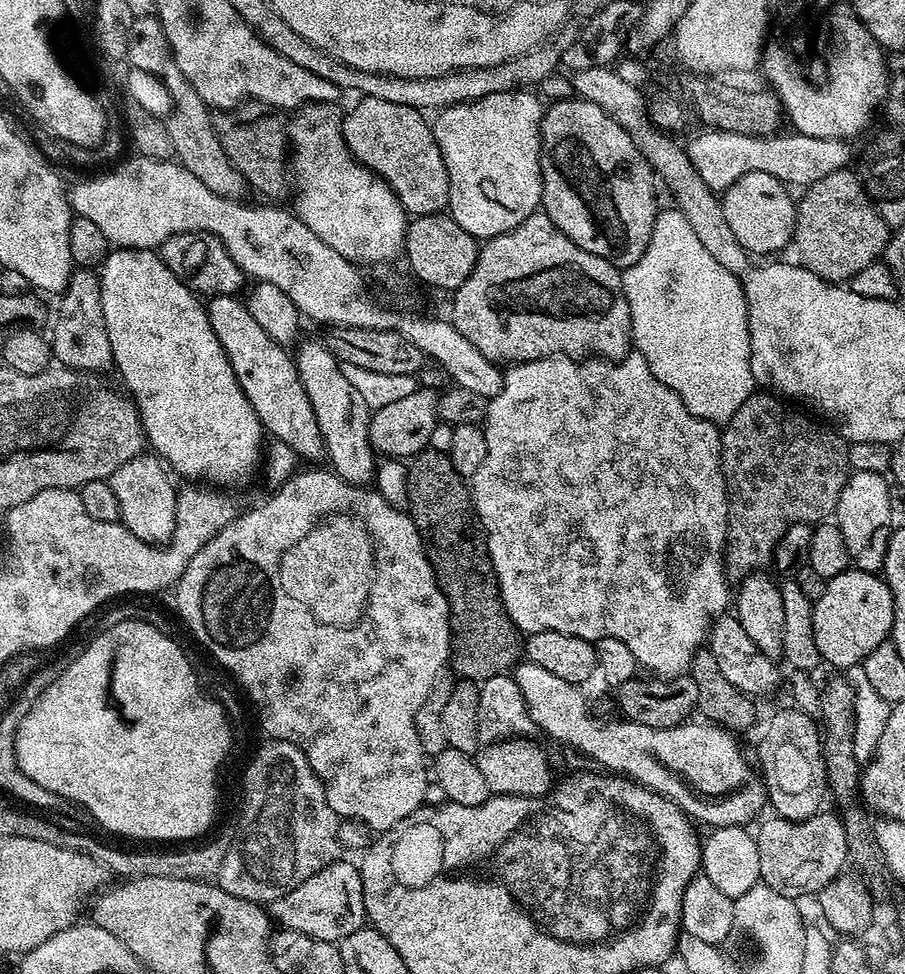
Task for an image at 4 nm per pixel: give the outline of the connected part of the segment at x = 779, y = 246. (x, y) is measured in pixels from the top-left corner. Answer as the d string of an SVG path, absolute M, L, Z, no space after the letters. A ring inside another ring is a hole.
M751 172L742 174L734 186L730 186L722 194L722 211L726 218L726 223L730 225L730 230L734 233L736 241L743 246L745 252L753 257L768 258L771 252L780 252L784 247L793 243L796 234L796 210L797 201L792 200L789 185L783 184L778 178L774 178L765 172Z

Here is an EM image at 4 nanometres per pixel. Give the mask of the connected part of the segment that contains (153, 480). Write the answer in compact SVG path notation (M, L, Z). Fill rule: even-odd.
M155 454L130 458L130 462L118 466L118 470L114 470L114 474L108 477L108 484L114 490L120 507L119 523L130 530L134 538L145 540L147 544L160 544L167 542L174 534L178 488L177 485L172 485L171 479L173 477L166 471L165 461Z

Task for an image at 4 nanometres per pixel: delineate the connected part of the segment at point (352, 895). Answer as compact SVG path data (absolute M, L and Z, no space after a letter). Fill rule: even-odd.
M347 859L336 860L330 866L318 870L306 882L294 886L282 898L273 900L270 905L270 916L281 929L298 931L312 938L336 944L346 934L365 927L364 895L359 867L355 863L347 864Z

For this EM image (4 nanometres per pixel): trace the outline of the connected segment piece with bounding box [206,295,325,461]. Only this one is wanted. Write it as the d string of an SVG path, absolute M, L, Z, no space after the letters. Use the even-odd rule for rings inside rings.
M239 295L213 296L207 301L210 326L238 378L238 386L246 394L254 414L269 437L295 450L301 461L316 460L325 455L322 430L314 418L314 406L306 398L306 386L296 369L295 359L289 349L283 348L254 318L250 318L247 303Z

